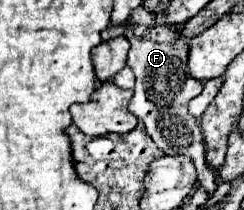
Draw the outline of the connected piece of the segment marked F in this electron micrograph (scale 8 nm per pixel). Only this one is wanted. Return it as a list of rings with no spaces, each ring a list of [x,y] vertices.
[[[136,26],[136,34],[126,34],[132,48],[128,52],[128,66],[136,74],[134,98],[130,102],[130,112],[144,122],[148,136],[156,142],[156,146],[168,154],[184,154],[194,160],[198,170],[198,184],[208,192],[216,190],[214,174],[206,166],[204,158],[204,138],[200,134],[198,120],[188,114],[188,102],[196,98],[204,84],[194,80],[188,72],[188,52],[190,52],[190,36],[182,36],[172,26]]]

